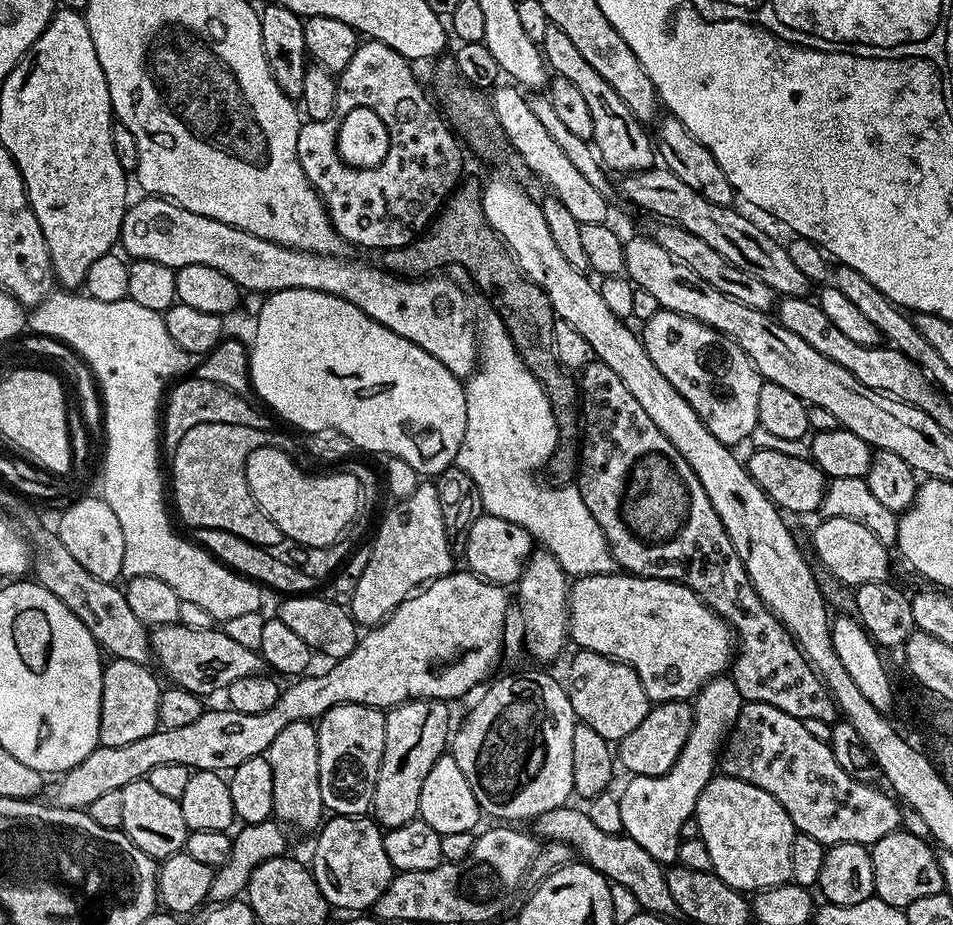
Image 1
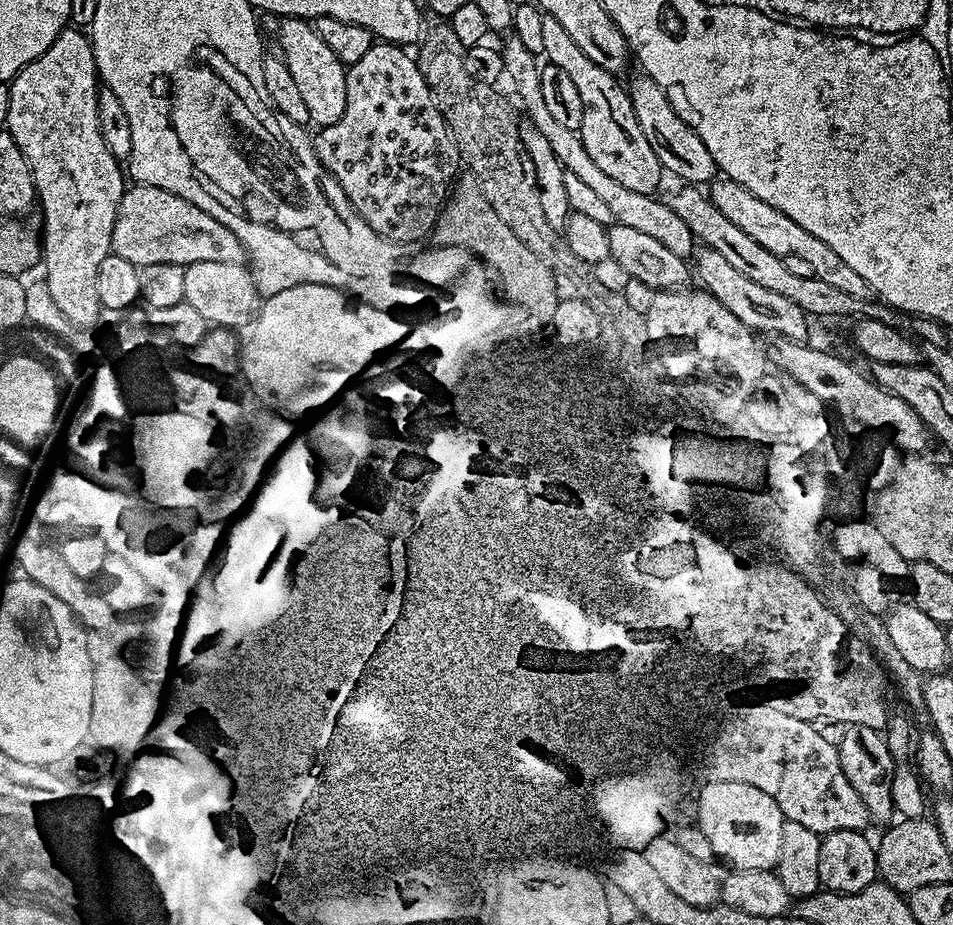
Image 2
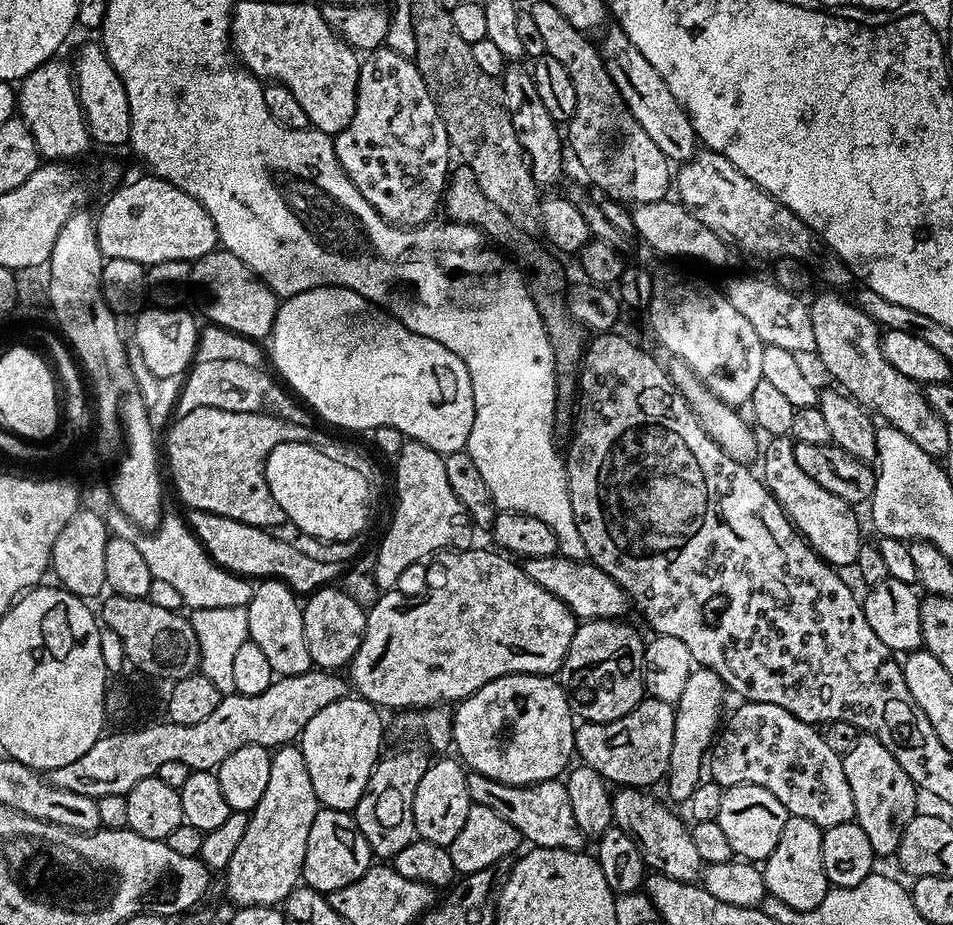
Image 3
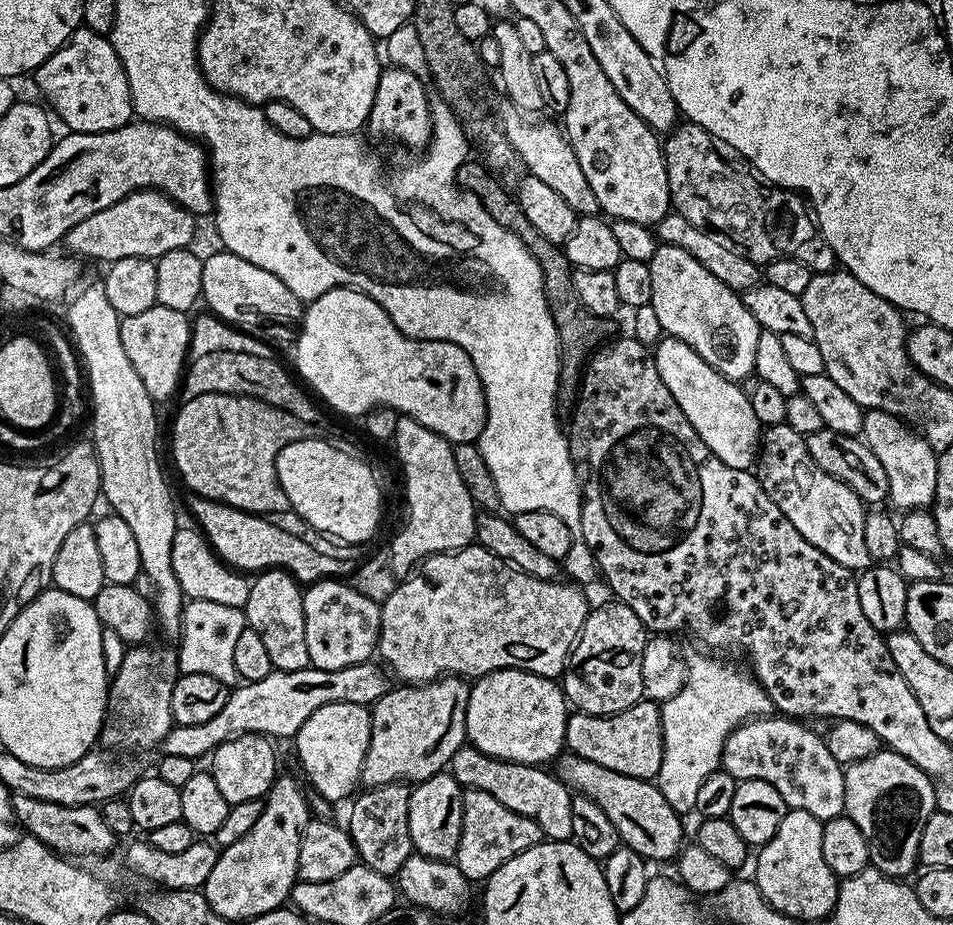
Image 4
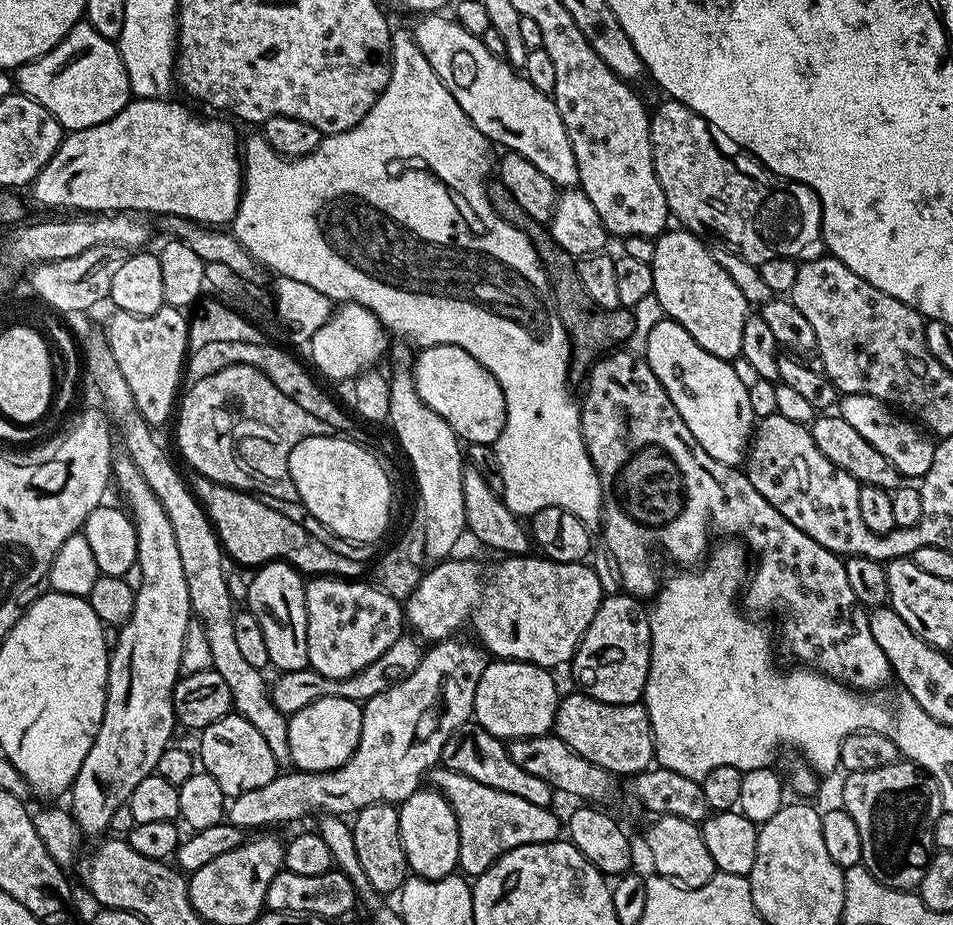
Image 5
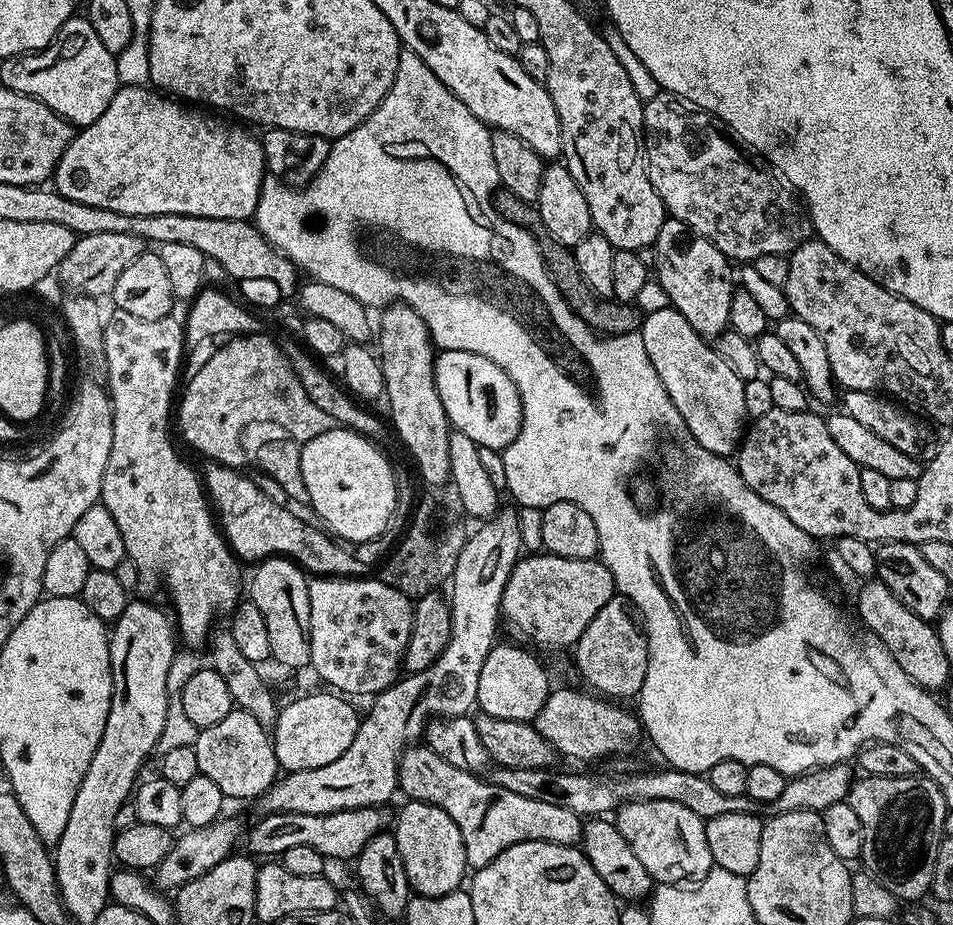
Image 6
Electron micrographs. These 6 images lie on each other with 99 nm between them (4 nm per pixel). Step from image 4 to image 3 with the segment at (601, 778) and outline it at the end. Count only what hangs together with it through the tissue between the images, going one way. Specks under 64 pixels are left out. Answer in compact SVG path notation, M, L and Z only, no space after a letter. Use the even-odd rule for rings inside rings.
M621 787L612 798L612 819L615 827L626 830L638 846L645 865L675 880L695 881L702 872L702 861L694 847L691 827L683 824L666 805L639 788Z

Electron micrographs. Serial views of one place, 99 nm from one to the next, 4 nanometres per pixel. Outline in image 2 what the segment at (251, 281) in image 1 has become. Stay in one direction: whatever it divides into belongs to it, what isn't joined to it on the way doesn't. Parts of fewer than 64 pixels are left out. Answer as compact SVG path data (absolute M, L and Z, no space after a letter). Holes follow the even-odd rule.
M136 184L124 193L116 211L112 252L137 266L158 262L185 266L196 262L244 264L246 260L242 242L238 242L238 238L218 222L218 218L206 210L198 210L198 206L186 202L186 198L170 194L170 190L145 184Z

